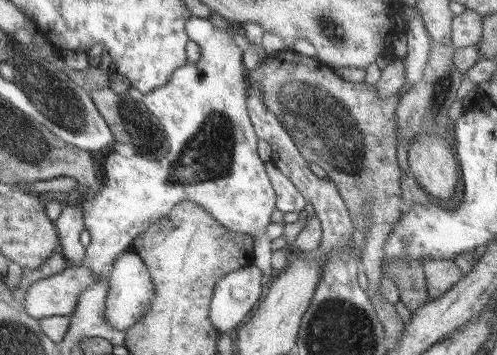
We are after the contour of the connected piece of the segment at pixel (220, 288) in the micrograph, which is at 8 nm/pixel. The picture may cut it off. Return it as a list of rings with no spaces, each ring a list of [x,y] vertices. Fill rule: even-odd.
[[[253,263],[250,266],[225,274],[214,290],[209,319],[220,333],[233,331],[246,314],[260,302],[264,278]]]

